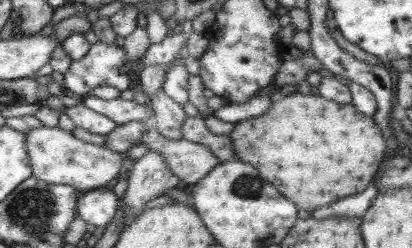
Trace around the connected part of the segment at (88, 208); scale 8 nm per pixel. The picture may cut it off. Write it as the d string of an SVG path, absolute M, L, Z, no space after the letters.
M110 188L85 192L78 202L79 217L95 231L105 229L119 209L117 195Z

